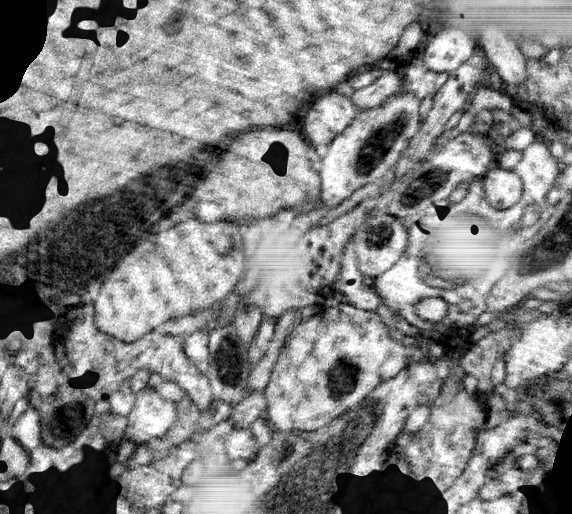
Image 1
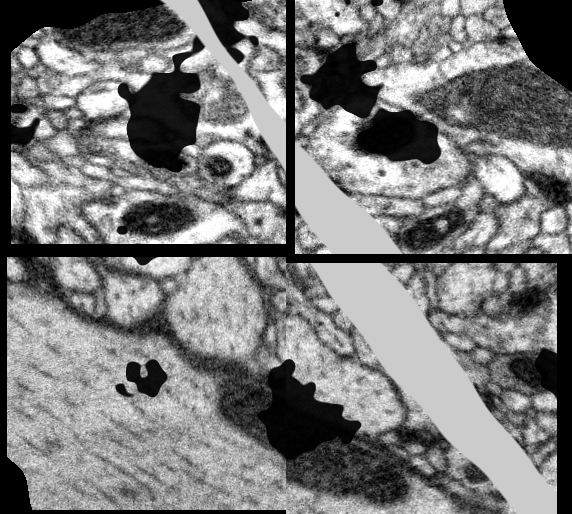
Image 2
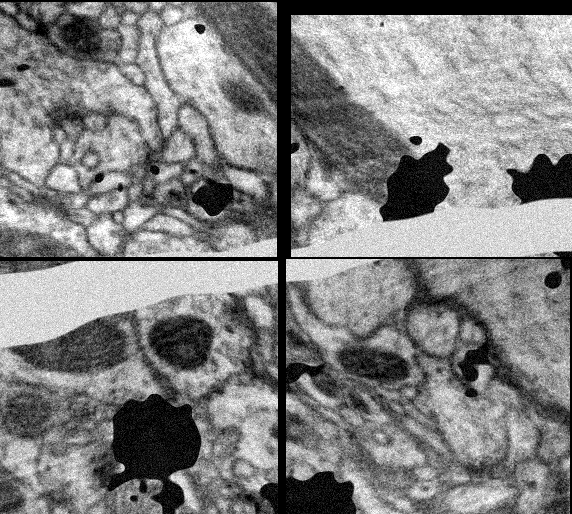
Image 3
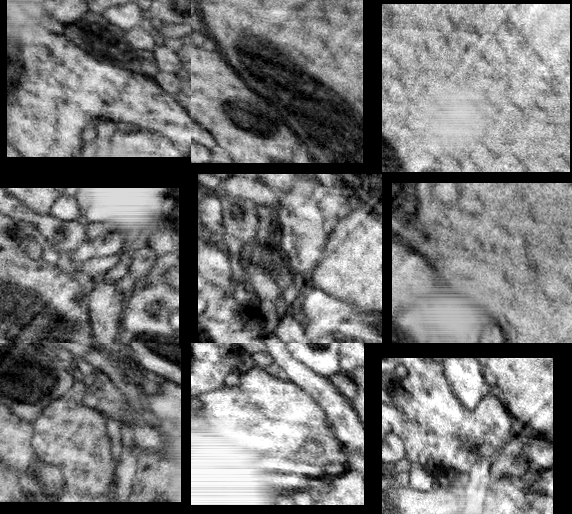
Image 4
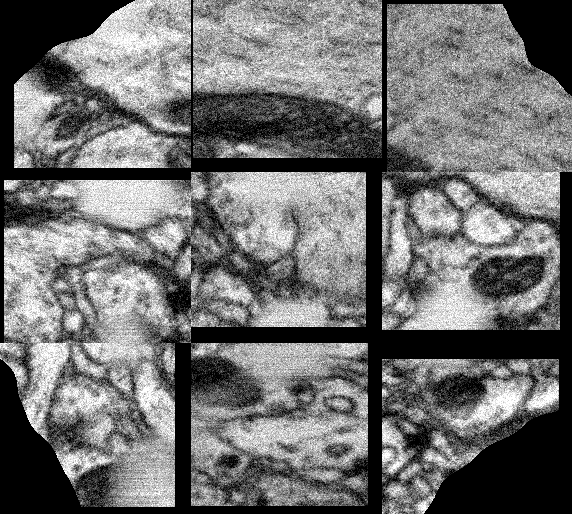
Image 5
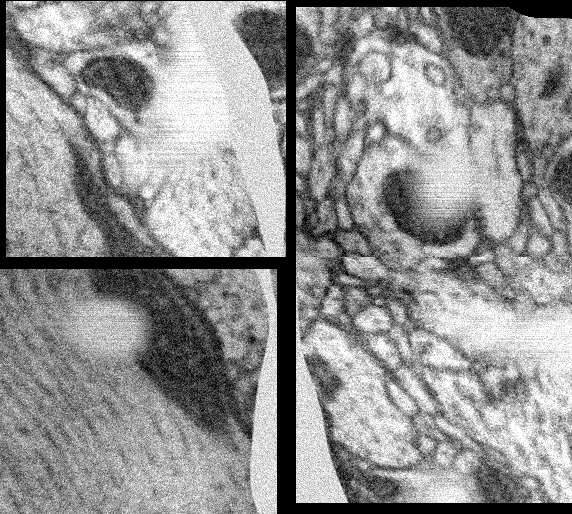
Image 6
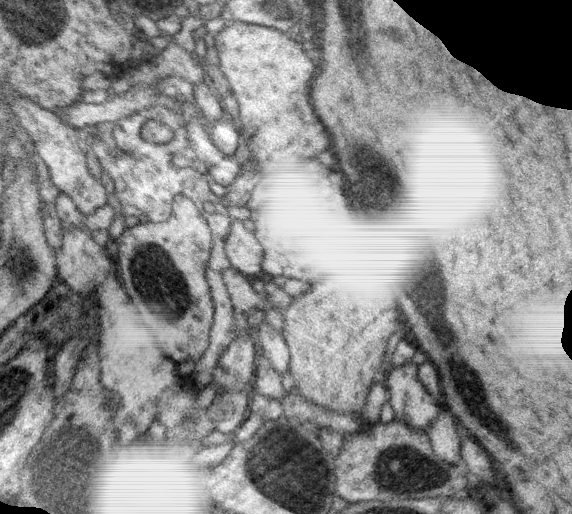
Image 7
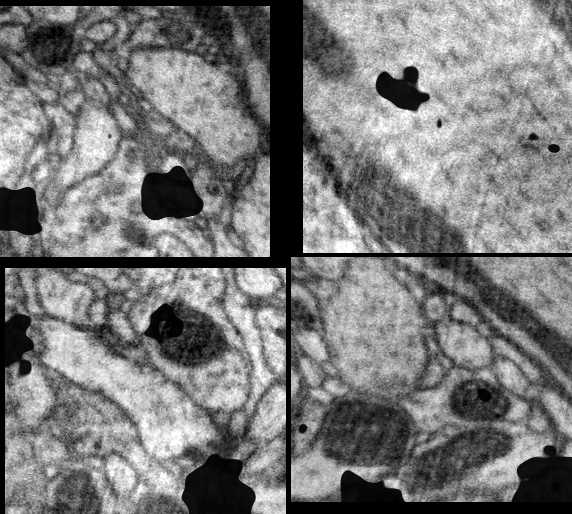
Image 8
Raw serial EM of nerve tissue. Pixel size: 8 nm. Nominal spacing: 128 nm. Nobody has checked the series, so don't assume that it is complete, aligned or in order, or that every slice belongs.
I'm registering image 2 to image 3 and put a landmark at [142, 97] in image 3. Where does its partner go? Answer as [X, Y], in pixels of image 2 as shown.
[442, 323]

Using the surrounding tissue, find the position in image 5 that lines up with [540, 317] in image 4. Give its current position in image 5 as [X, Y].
[504, 159]

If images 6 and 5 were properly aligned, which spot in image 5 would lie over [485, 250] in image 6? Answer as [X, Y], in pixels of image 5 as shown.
[150, 372]

